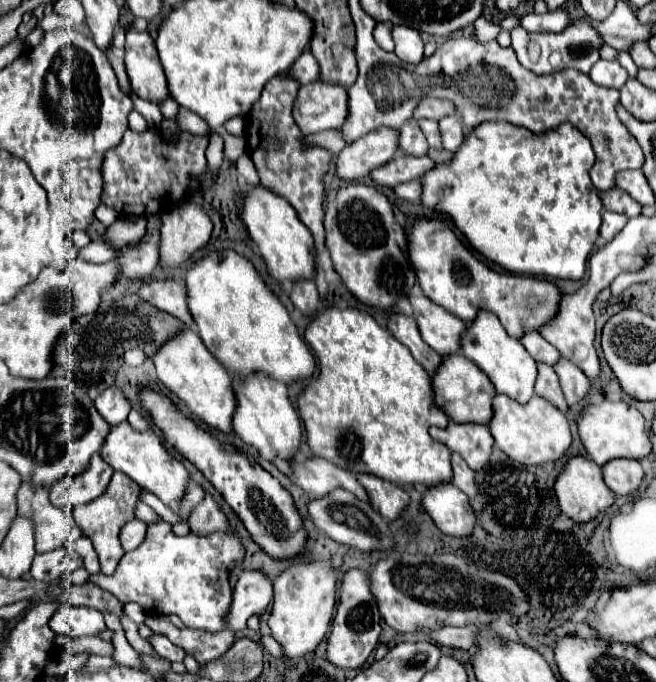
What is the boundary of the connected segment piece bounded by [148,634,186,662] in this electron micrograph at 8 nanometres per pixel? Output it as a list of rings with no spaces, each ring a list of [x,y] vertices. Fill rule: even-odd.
[[[152,634],[150,638],[148,638],[148,642],[150,642],[150,646],[154,648],[154,652],[160,656],[160,658],[166,658],[166,660],[170,660],[170,662],[182,662],[182,658],[184,658],[184,650],[180,650],[180,646],[174,646],[168,638],[164,638],[162,634]]]

